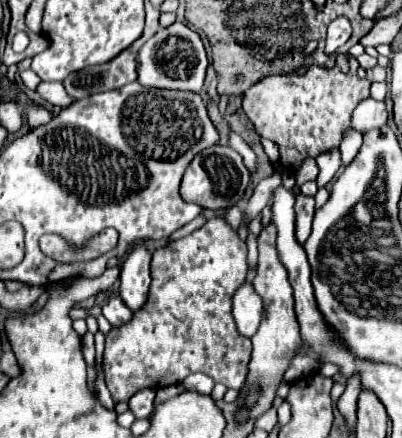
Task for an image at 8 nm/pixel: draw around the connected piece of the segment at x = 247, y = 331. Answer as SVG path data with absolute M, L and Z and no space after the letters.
M248 282L236 290L232 298L232 314L236 320L238 332L246 338L252 338L262 318L262 300L258 298L258 294Z

